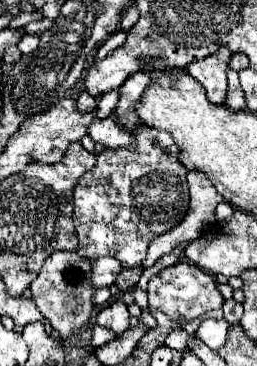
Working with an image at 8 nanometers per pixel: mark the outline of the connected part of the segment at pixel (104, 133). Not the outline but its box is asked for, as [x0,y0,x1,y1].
[89,118,135,148]

